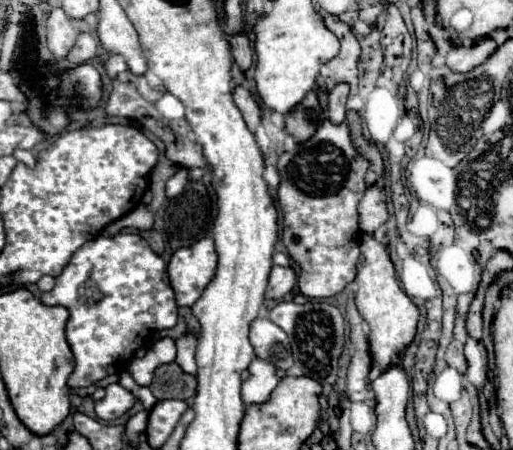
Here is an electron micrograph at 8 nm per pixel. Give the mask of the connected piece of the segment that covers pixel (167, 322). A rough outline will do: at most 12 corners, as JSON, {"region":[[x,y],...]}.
{"region":[[139,234],[85,242],[41,294],[69,310],[71,388],[179,318]]}

